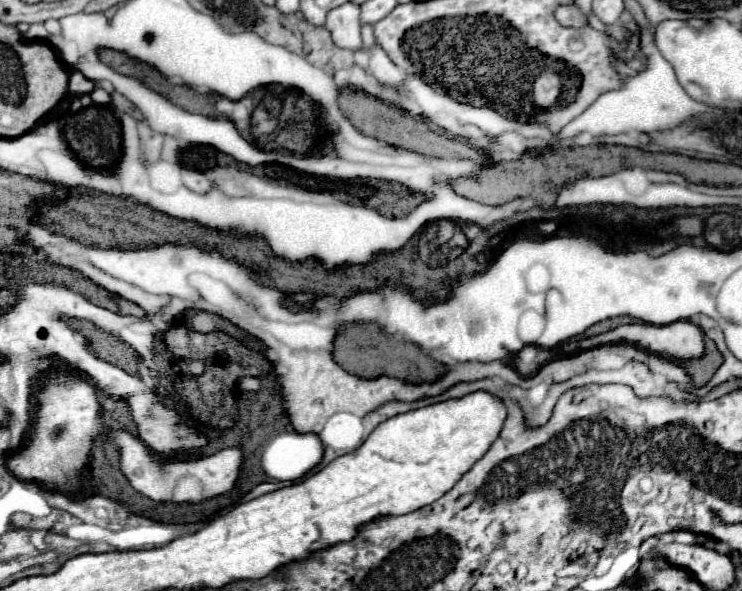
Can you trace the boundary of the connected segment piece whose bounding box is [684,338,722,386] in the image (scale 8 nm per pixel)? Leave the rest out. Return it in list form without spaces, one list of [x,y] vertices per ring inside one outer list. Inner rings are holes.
[[[704,338],[704,354],[700,358],[690,358],[684,364],[690,368],[694,376],[694,384],[704,386],[712,378],[712,374],[720,368],[722,354],[718,352],[716,344],[710,338]]]

